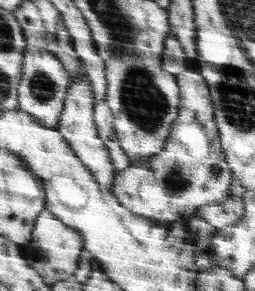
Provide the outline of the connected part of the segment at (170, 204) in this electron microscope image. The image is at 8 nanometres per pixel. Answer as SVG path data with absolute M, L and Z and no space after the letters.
M187 71L179 77L179 85L182 89L181 113L165 151L118 171L113 189L122 204L135 213L171 225L177 221L187 222L203 206L234 198L234 170L223 147L209 83L201 73Z

